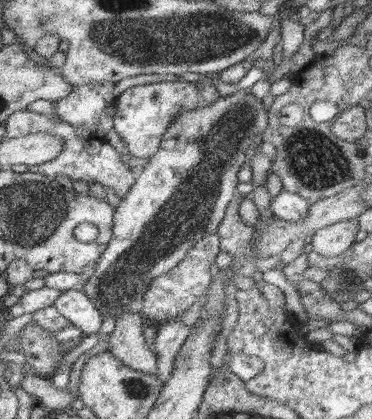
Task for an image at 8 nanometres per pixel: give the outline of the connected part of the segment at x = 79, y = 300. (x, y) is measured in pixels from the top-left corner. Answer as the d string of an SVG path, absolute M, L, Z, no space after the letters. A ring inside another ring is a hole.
M65 291L52 306L85 334L95 334L101 328L103 316L83 291Z

